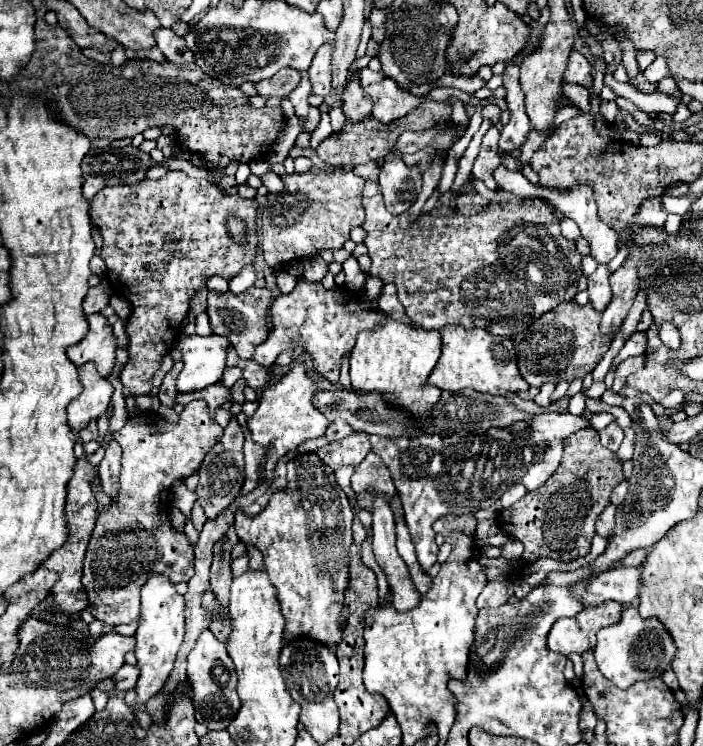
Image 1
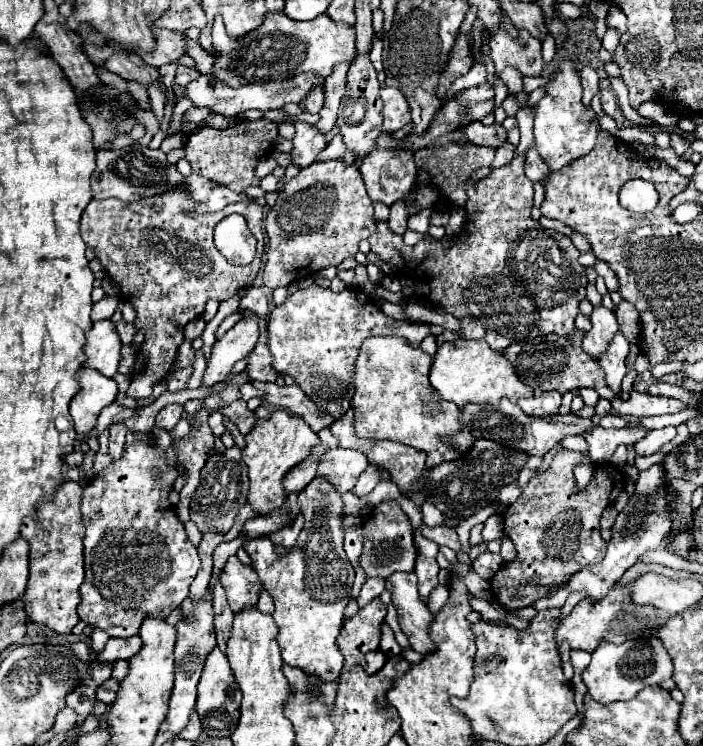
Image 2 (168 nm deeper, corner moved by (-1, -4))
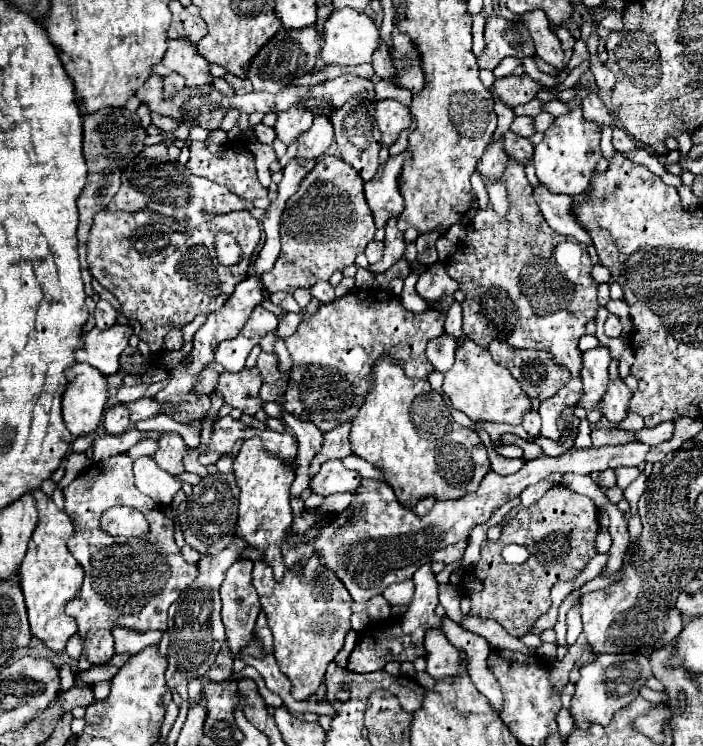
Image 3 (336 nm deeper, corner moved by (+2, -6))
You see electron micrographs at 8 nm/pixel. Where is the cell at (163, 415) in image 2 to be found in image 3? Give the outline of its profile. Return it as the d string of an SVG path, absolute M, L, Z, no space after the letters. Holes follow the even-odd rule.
M165 432L163 438L159 440L159 450L153 458L163 470L167 470L173 476L179 476L185 472L183 462L181 462L185 452L187 452L187 446L185 446L183 438L175 432Z

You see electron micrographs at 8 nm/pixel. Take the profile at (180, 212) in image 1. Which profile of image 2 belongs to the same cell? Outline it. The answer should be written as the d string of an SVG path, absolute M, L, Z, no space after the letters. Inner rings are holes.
M176 186L164 194L142 198L134 204L118 198L94 198L82 214L80 232L84 242L96 250L102 268L118 284L122 298L136 310L134 326L144 334L132 382L126 392L126 396L134 400L150 398L154 384L164 380L172 370L176 350L184 340L184 326L204 312L206 300L232 298L238 290L248 288L260 270L264 248L262 206L248 200L210 214L198 214L196 206L198 204L190 198L188 188ZM234 212L242 214L250 226L256 226L257 252L248 266L228 264L212 240L216 222Z

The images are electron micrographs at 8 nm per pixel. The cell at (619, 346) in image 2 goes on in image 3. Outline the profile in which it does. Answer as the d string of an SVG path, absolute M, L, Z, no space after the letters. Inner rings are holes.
M615 380L613 384L609 384L607 394L603 398L603 416L611 424L621 424L627 416L631 396L633 396L633 392L625 386L623 380Z

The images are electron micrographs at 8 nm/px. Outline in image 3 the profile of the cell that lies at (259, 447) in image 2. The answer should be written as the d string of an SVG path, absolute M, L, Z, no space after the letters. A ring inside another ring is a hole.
M249 438L243 442L243 448L237 460L233 462L233 474L241 490L235 536L245 540L249 546L261 550L263 552L261 560L265 560L265 564L273 568L275 580L283 580L285 564L279 554L279 542L283 540L283 534L291 528L293 522L293 514L289 506L289 486L295 480L295 468L287 466L283 460L271 458L261 448L259 438Z

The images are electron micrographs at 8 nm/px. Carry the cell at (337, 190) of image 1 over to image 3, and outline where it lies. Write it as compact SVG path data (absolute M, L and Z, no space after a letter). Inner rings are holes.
M325 156L287 202L281 220L281 254L273 270L263 274L263 284L269 294L279 290L293 294L297 288L329 280L333 272L355 264L357 254L365 250L373 234L375 224L365 202L361 176L341 158Z

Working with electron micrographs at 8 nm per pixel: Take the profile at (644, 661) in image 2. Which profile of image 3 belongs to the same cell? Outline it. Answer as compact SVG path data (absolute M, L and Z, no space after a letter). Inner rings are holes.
M597 654L593 662L581 668L581 678L575 684L575 694L571 698L571 718L575 720L575 728L587 730L591 724L601 724L607 726L613 718L613 714L627 704L631 704L639 696L639 688L645 684L645 680L651 676L651 666L649 666L649 656L639 656L639 654Z

